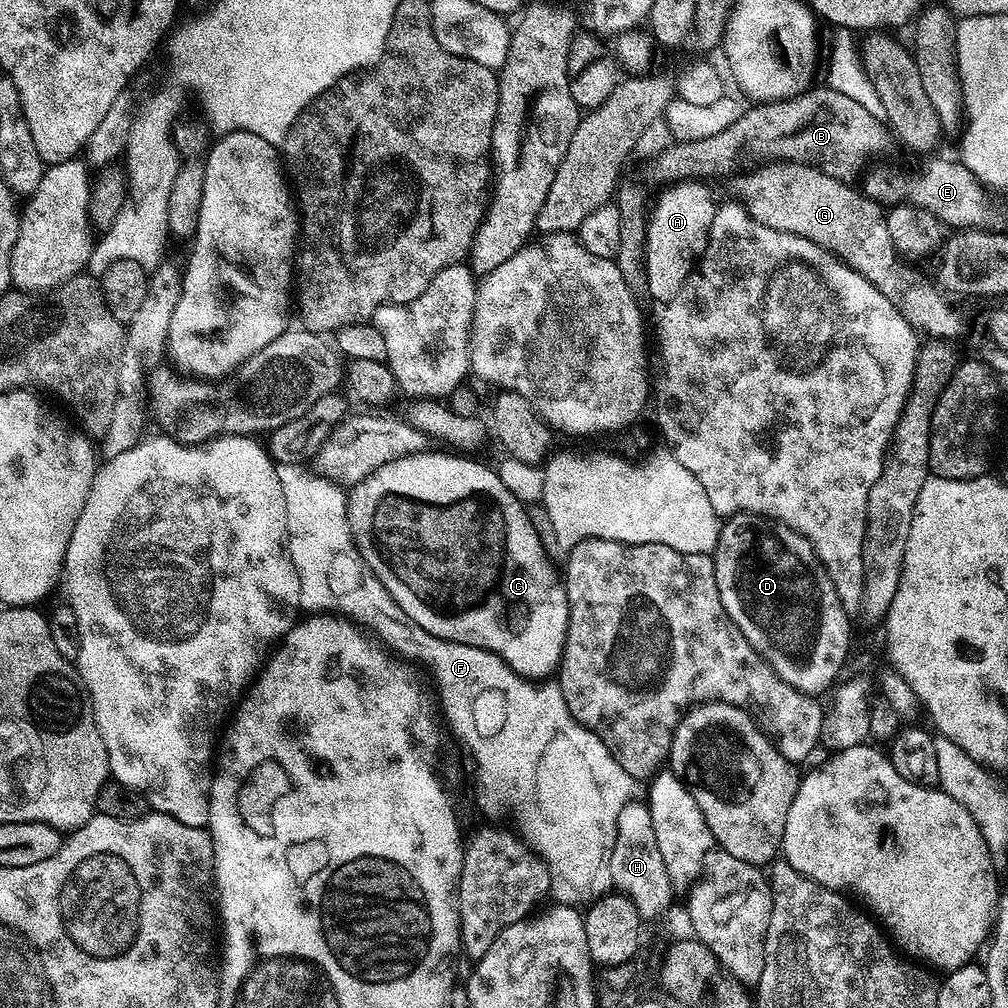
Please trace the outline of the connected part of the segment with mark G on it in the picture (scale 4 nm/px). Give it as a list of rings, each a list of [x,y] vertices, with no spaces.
[[[784,161],[761,167],[753,178],[752,197],[747,197],[746,203],[749,212],[756,220],[770,226],[771,229],[809,238],[810,242],[835,254],[856,273],[862,274],[876,290],[881,291],[904,319],[910,322],[917,333],[950,340],[963,332],[964,322],[959,312],[946,300],[948,298],[945,293],[931,280],[929,275],[924,276],[918,269],[912,267],[915,265],[897,253],[892,237],[890,237],[885,209],[864,195],[863,191],[854,190],[851,183],[836,179],[816,167],[808,164],[788,164]]]

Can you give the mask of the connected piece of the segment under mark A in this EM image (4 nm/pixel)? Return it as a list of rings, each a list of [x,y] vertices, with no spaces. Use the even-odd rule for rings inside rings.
[[[696,178],[669,183],[664,188],[665,192],[657,200],[655,197],[654,203],[651,205],[648,217],[648,240],[644,244],[644,269],[648,275],[647,295],[660,300],[659,302],[666,302],[670,298],[674,298],[674,294],[678,294],[678,290],[682,290],[686,278],[692,275],[708,245],[710,226],[714,222],[718,204],[717,201],[712,201],[712,192],[704,184],[707,183]]]

